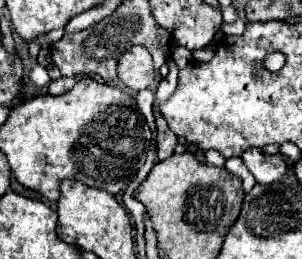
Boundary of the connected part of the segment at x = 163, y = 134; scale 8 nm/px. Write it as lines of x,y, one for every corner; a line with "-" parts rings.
154,113
154,115
156,115
156,127
158,127
158,137
156,137
158,139
158,161
162,161
174,153
174,147
178,145
178,137
174,131
168,129
160,113

